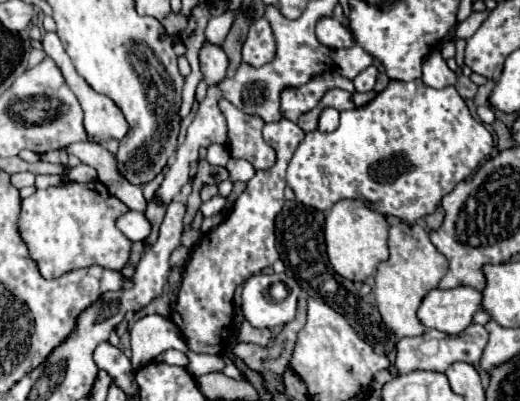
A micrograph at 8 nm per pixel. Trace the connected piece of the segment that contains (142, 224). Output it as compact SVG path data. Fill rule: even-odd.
M128 211L124 213L118 221L116 221L118 229L130 239L130 241L146 241L146 237L150 235L152 231L152 225L150 221L146 219L144 213L138 213L138 211Z

